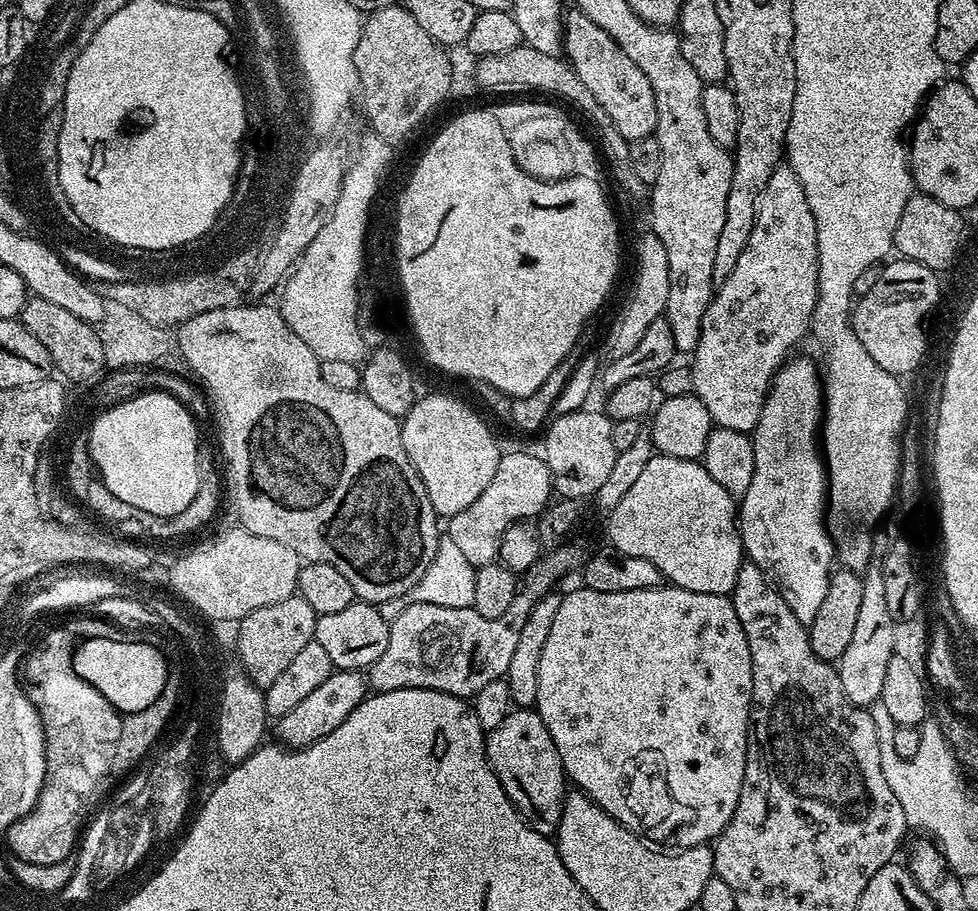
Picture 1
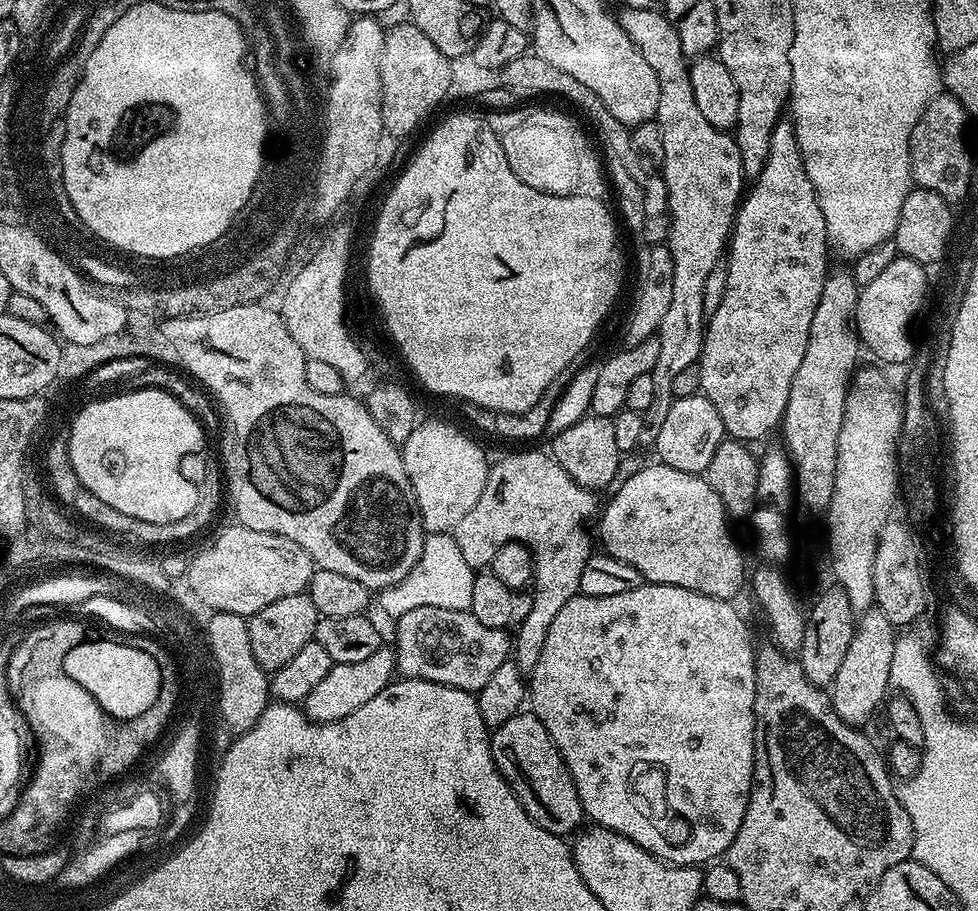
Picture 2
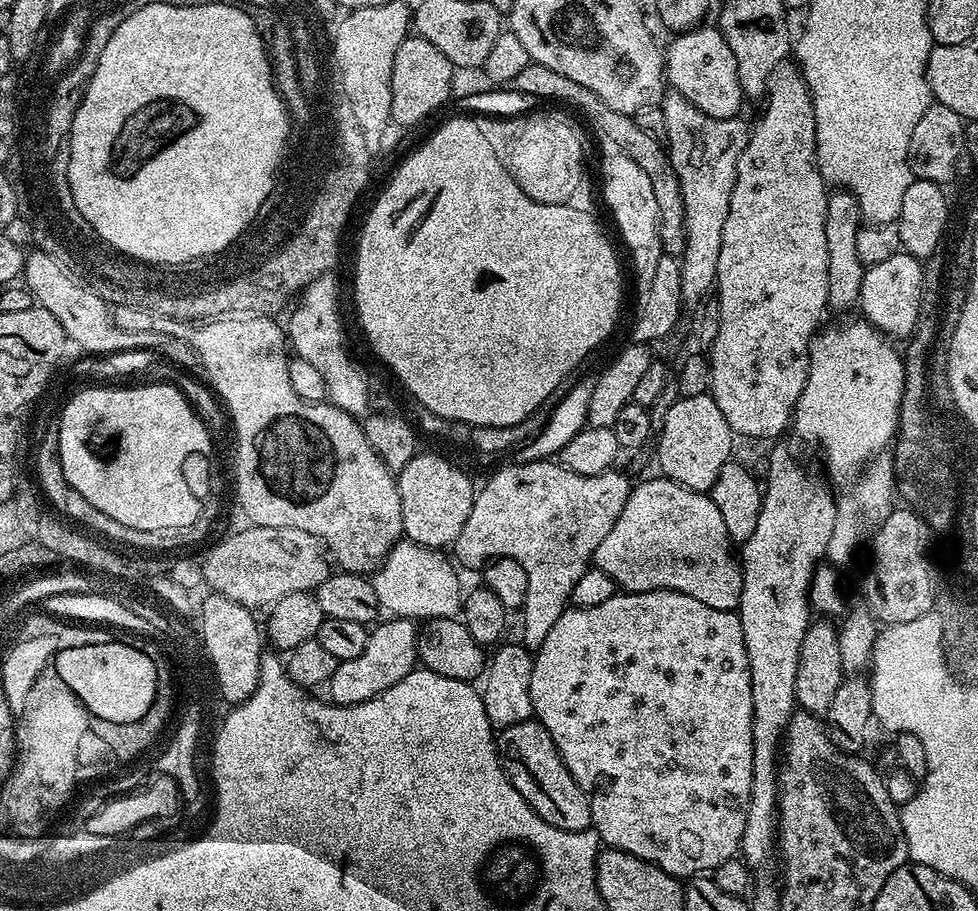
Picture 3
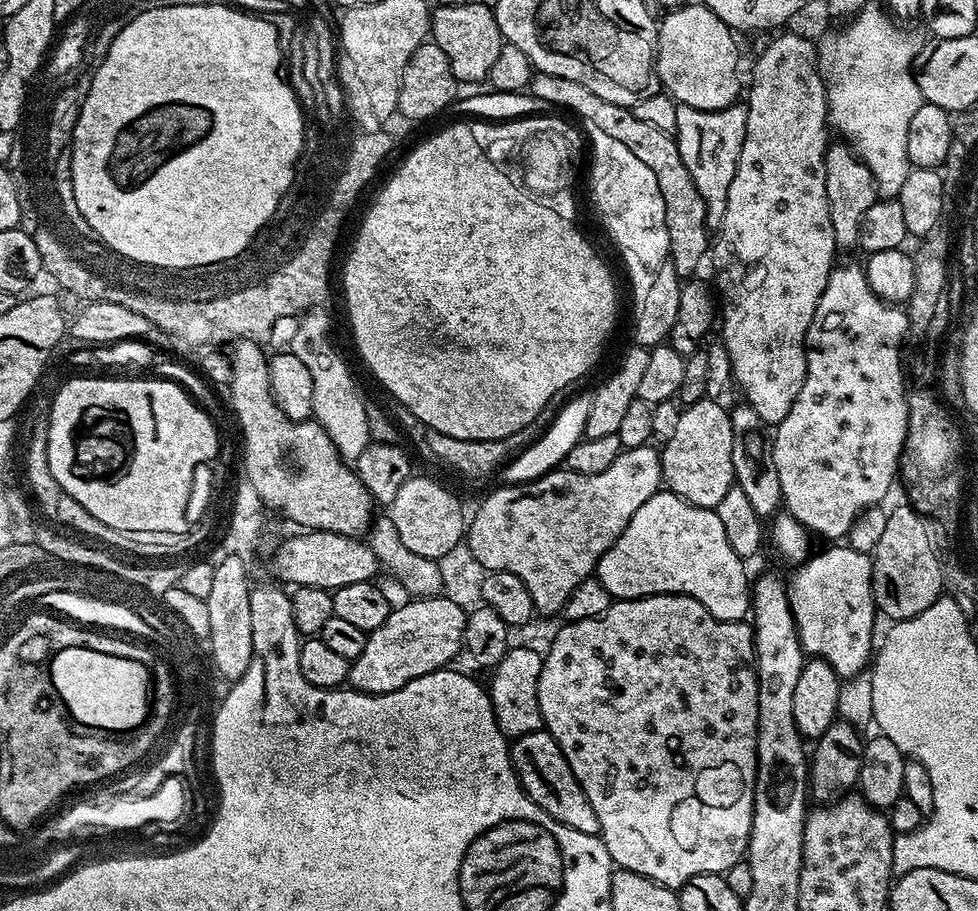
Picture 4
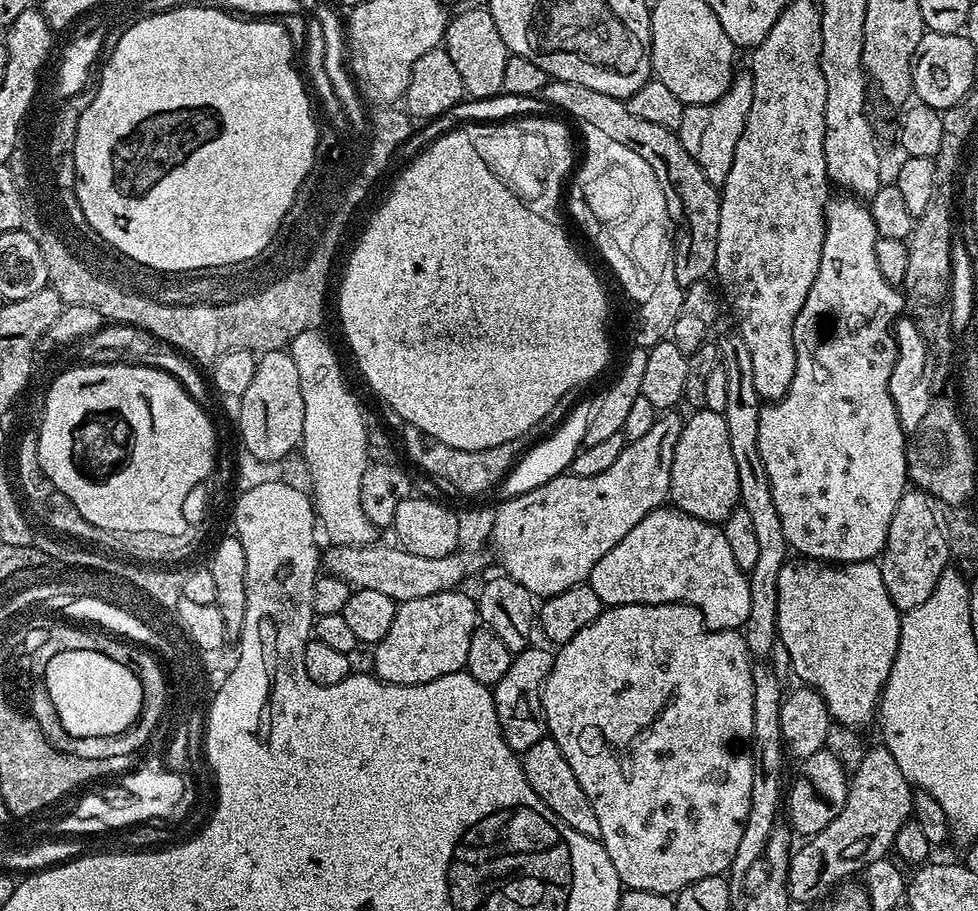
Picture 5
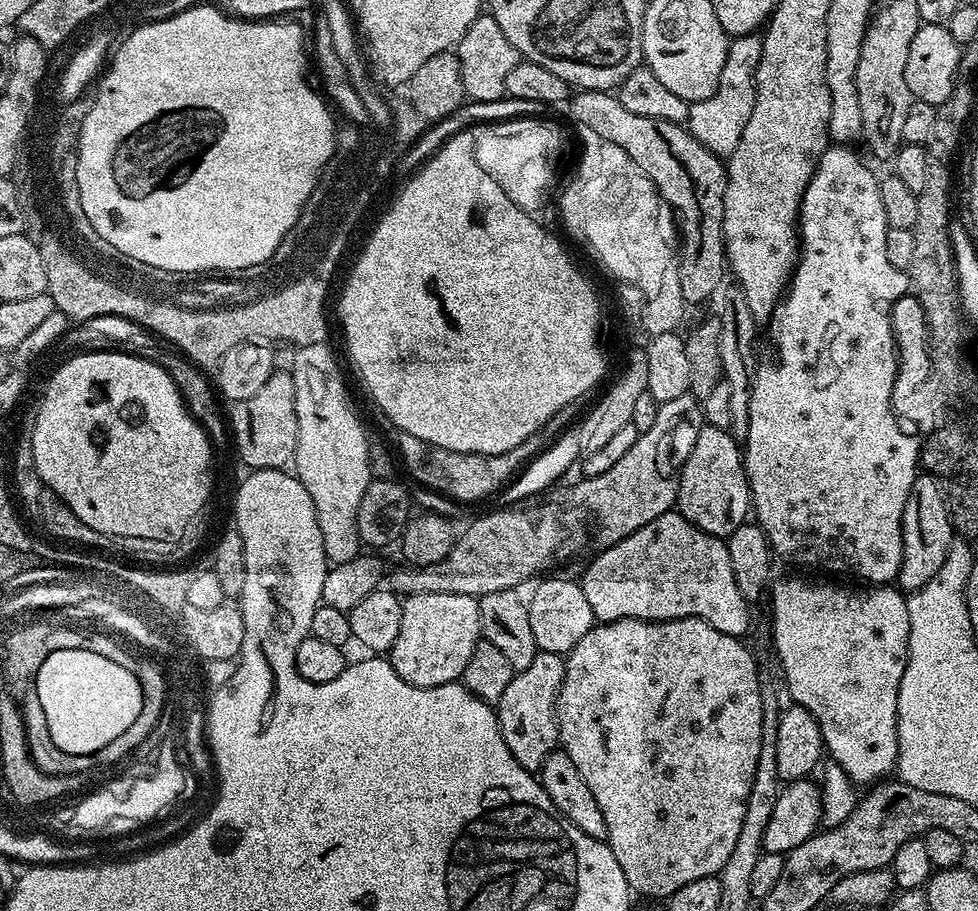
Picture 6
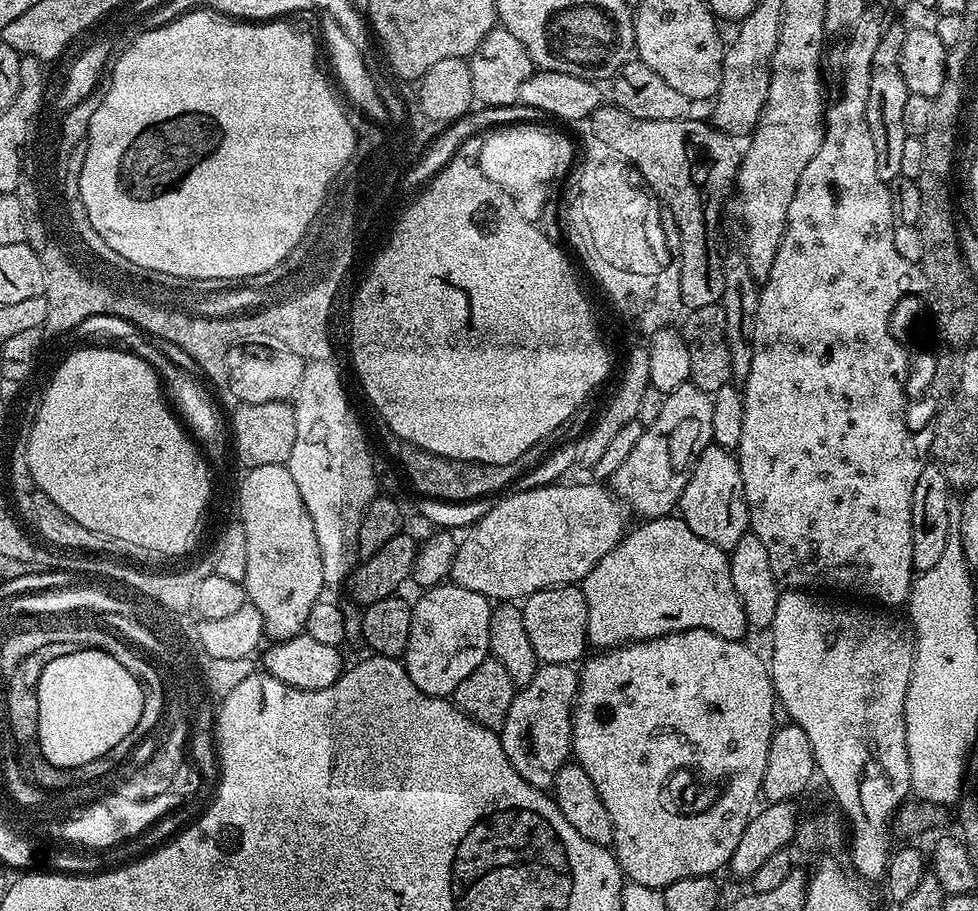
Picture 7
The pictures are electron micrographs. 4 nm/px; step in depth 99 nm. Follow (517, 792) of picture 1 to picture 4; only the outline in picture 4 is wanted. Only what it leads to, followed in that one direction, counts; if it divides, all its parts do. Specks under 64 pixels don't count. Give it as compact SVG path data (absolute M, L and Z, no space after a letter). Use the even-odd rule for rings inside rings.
M547 730L515 737L511 741L510 751L516 777L520 779L520 787L534 803L542 806L542 810L546 810L550 818L574 830L582 830L582 834L599 836L598 814L594 814L594 806L590 806L582 786L578 786L578 778L574 778L570 762L566 762L558 742L554 742Z

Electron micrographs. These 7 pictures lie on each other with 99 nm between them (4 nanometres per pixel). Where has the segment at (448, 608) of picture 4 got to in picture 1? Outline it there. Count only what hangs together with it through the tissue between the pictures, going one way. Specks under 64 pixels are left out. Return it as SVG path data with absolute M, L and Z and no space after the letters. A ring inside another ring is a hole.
M333 670L330 678L326 678L326 682L318 686L318 690L306 694L306 698L302 698L302 702L298 702L294 710L290 710L275 721L276 732L280 735L279 743L295 750L308 748L314 742L326 738L330 730L338 730L338 726L342 726L342 722L350 718L352 711L363 702L369 692L368 681L363 671Z

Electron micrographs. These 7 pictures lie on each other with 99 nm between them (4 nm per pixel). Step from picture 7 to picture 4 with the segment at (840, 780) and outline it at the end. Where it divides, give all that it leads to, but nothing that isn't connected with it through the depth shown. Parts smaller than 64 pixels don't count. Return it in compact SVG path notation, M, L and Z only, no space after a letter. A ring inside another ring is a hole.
M828 546L825 552L809 555L788 584L788 601L794 614L800 644L809 657L828 661L841 678L861 675L874 652L872 627L878 621L872 597L872 558L856 548Z

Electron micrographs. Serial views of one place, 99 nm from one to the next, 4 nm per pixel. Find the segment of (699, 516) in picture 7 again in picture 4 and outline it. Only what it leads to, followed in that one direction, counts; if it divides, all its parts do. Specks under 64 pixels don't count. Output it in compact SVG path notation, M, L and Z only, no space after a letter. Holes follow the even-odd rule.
M705 398L687 405L684 413L676 420L672 433L668 436L664 448L659 449L660 474L667 491L678 494L686 502L690 502L699 508L715 509L722 498L734 487L736 475L734 474L734 430L732 429L732 417L729 409L722 406L719 399Z

